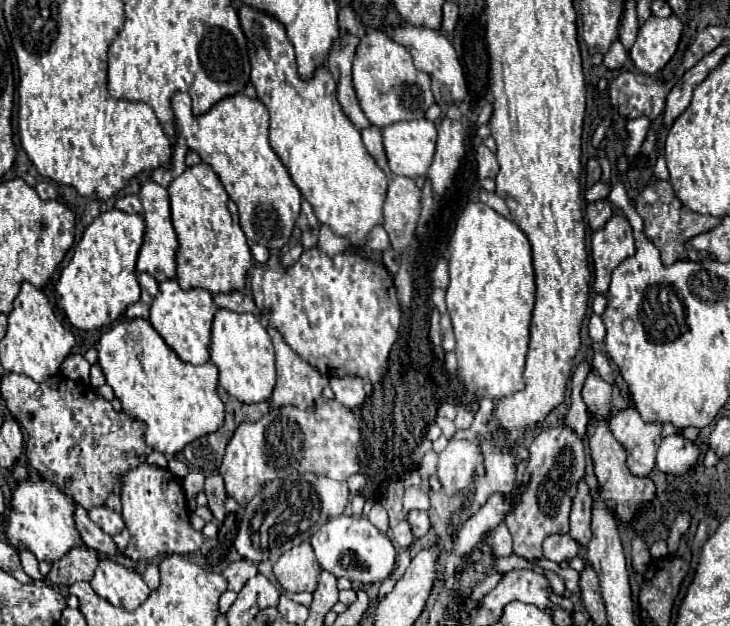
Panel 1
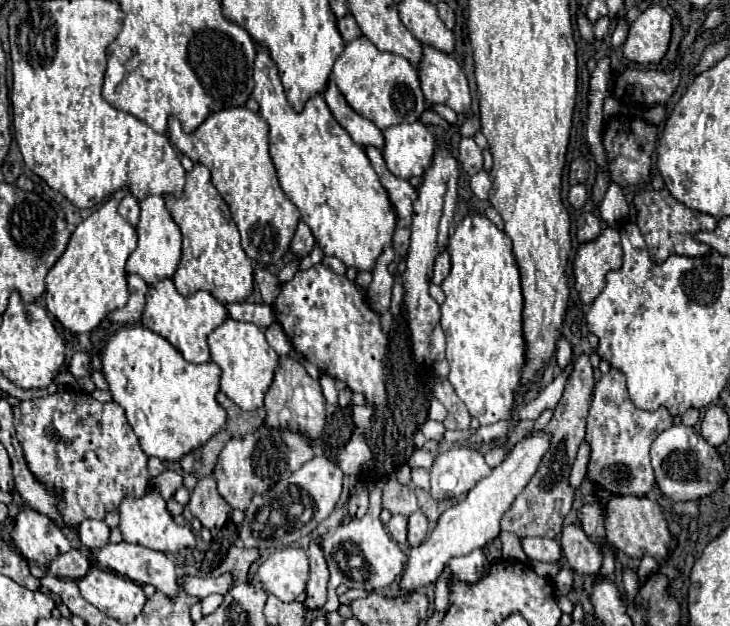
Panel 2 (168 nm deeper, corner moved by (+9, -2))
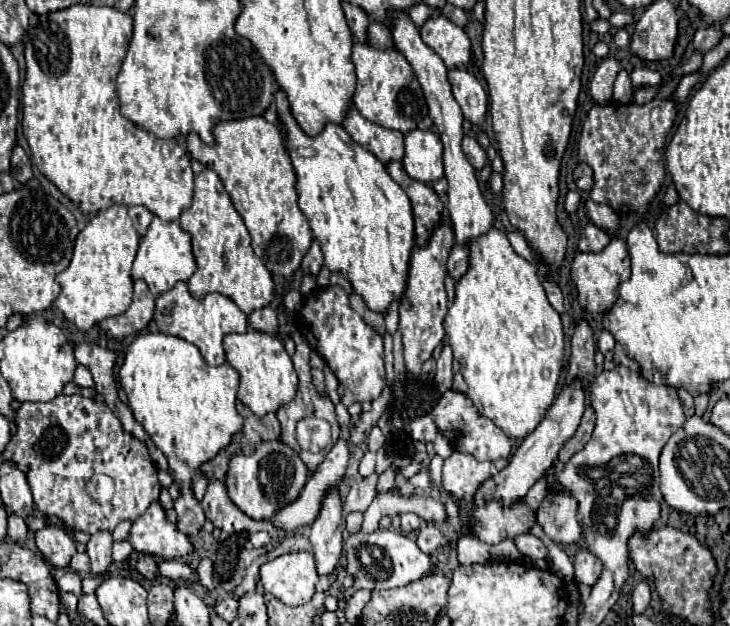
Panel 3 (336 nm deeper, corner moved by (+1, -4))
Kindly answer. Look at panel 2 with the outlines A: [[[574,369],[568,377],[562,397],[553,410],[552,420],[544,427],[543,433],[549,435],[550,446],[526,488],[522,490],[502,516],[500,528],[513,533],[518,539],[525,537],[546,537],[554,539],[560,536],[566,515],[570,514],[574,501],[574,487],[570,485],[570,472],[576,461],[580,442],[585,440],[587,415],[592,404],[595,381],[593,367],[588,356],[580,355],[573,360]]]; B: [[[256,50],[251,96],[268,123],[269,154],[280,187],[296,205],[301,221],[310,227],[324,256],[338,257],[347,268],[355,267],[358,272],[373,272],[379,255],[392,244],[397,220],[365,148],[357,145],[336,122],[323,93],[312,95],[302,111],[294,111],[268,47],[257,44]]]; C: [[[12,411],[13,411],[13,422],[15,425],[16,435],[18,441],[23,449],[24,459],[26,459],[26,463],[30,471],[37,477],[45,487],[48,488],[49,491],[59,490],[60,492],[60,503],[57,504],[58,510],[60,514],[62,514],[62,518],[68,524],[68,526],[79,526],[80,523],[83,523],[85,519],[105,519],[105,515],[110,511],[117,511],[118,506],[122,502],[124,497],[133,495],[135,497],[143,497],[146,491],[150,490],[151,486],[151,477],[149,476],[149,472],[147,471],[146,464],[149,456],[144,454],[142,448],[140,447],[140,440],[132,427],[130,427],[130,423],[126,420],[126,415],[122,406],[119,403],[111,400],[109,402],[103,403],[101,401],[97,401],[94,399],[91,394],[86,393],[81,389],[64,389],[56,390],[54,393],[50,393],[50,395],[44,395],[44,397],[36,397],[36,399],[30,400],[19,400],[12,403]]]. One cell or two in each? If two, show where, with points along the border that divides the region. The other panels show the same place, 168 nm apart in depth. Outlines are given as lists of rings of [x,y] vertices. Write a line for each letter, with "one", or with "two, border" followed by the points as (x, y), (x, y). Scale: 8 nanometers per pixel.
A: one
B: one
C: one

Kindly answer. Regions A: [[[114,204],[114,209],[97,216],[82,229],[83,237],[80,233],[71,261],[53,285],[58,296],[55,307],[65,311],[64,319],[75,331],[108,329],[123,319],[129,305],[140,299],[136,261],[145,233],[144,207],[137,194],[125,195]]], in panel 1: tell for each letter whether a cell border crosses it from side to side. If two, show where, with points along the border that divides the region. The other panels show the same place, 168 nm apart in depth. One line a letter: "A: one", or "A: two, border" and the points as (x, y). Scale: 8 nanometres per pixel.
A: two, border (115, 208), (128, 212), (141, 216)

